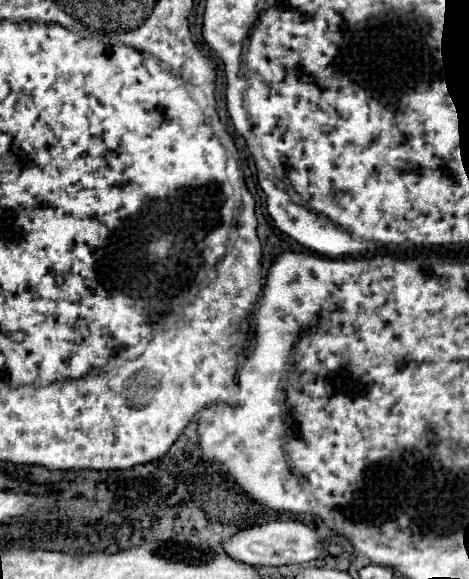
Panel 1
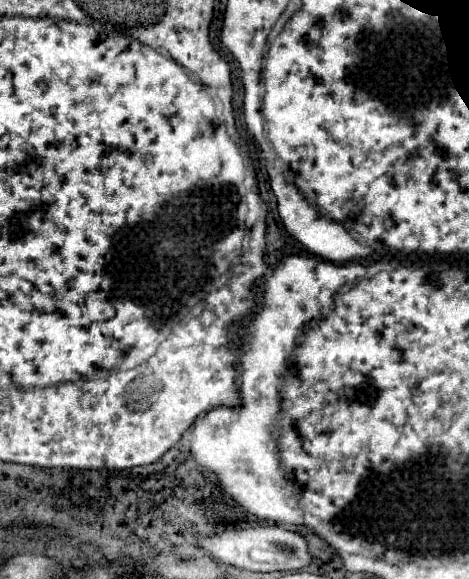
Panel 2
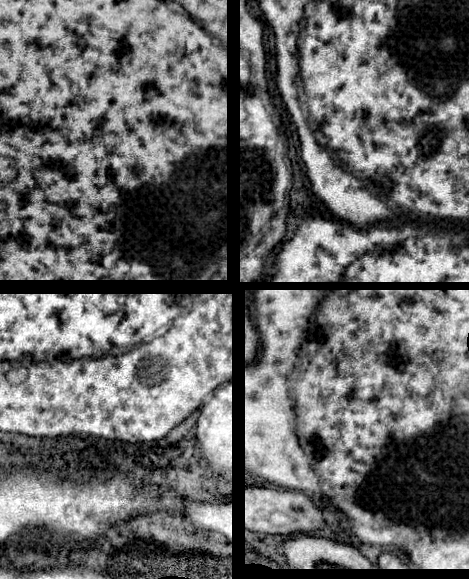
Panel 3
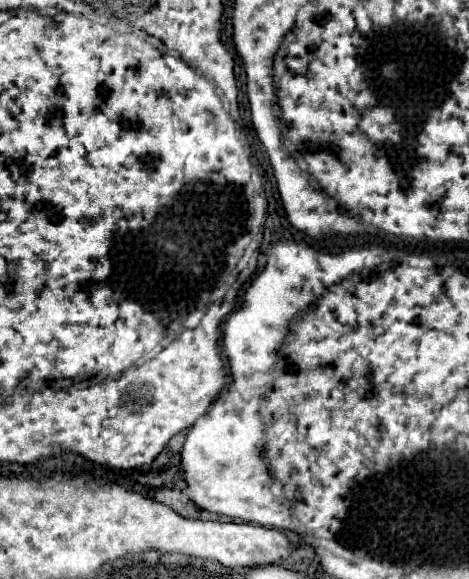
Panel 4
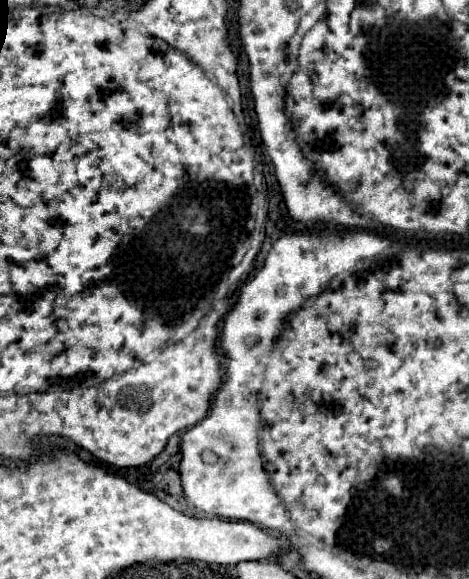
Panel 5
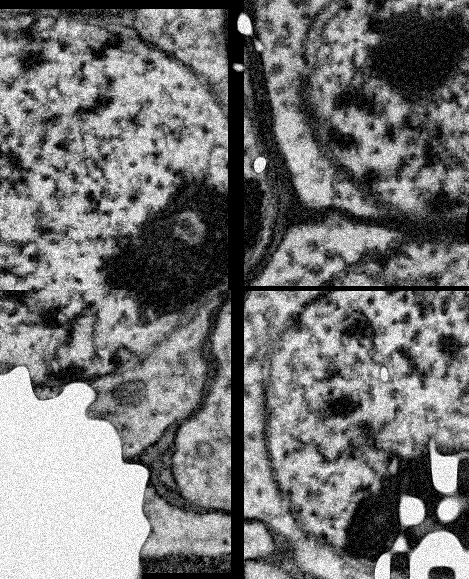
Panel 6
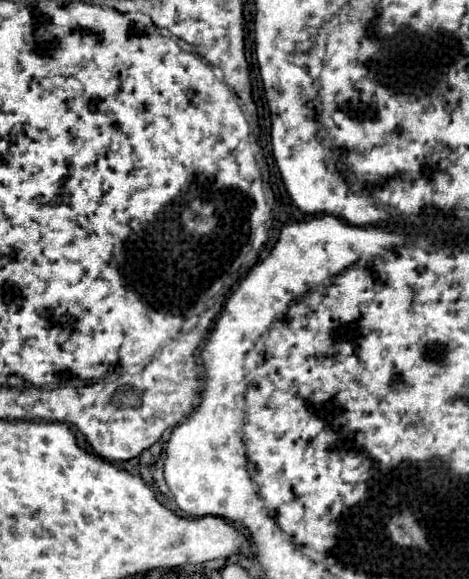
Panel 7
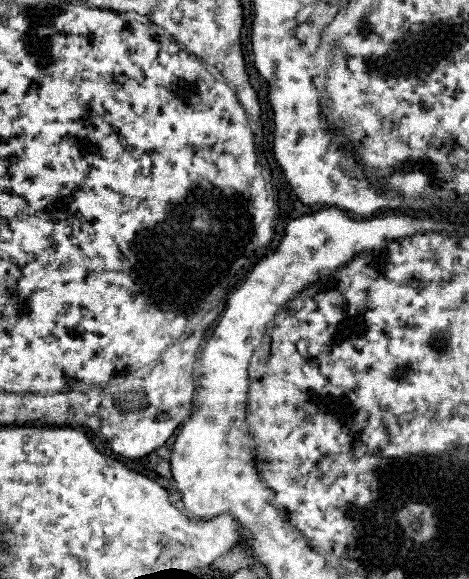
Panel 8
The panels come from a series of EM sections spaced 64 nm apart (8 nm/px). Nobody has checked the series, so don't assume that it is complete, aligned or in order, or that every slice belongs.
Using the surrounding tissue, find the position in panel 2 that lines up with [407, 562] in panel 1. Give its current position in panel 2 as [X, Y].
[403, 574]

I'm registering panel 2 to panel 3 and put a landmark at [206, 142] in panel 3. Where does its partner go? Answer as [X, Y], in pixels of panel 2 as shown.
[192, 179]

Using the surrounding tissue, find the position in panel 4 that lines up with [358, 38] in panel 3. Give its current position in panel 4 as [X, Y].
[327, 69]

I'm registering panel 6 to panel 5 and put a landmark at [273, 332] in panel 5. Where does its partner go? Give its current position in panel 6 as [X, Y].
[282, 333]

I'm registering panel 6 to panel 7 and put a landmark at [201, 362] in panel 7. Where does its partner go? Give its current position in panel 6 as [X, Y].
[203, 356]

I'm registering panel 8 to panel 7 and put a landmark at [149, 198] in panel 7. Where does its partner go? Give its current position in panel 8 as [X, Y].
[149, 200]

